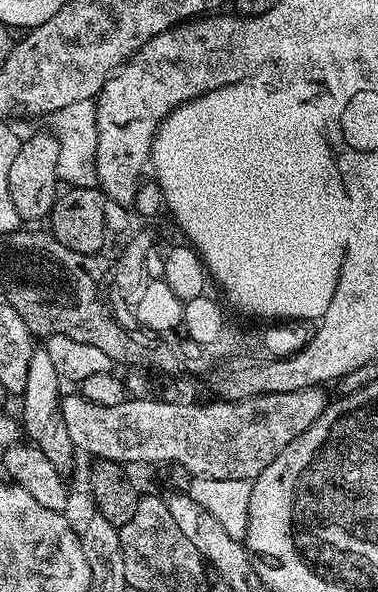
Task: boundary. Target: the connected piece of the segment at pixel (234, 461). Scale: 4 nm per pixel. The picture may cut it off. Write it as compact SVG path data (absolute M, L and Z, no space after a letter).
M318 385L316 387L304 387L303 389L295 389L291 393L267 393L266 395L247 395L237 397L234 403L168 403L165 399L149 399L150 397L126 397L119 405L111 405L104 407L103 405L95 405L91 401L87 401L80 393L73 395L66 394L61 400L61 416L63 417L63 425L67 425L67 433L71 433L71 441L74 448L78 452L86 451L87 454L93 455L94 460L110 459L122 465L130 465L129 463L153 463L152 465L160 465L163 463L178 463L183 465L183 469L187 469L190 476L200 477L202 479L247 479L254 480L259 473L263 473L263 469L267 469L267 465L271 465L271 461L275 461L275 457L279 457L279 453L283 453L283 449L287 449L287 445L291 445L291 441L295 441L295 437L299 437L299 433L303 433L315 420L319 417L319 413L323 413L323 409L328 407L331 399L325 396L326 388Z

